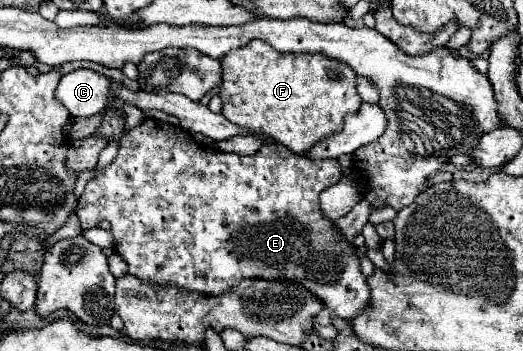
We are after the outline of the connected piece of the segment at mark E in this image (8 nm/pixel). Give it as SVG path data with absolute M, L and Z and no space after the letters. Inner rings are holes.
M144 119L140 125L132 127L130 131L124 131L124 135L120 139L118 155L114 157L114 161L110 165L102 167L102 169L96 169L94 177L86 183L86 191L78 199L76 215L80 217L82 229L96 227L102 219L108 219L112 223L114 251L128 263L128 271L132 275L136 275L138 279L144 279L144 281L150 281L150 283L156 283L156 285L174 283L182 289L198 291L198 293L204 293L204 295L220 295L226 289L236 287L242 279L286 277L286 279L298 281L302 287L306 287L308 291L318 295L322 299L324 307L332 309L342 319L354 319L356 315L360 315L368 309L368 305L370 305L370 287L366 283L366 277L360 271L360 261L354 253L354 247L340 237L340 233L336 231L336 227L330 219L324 219L320 215L320 201L318 201L318 195L326 187L338 183L340 177L342 177L342 173L340 173L340 165L338 165L336 159L322 159L322 161L304 159L300 155L294 155L292 151L288 151L280 143L262 145L258 153L248 155L248 157L240 157L240 155L234 155L234 153L222 153L222 151L216 151L212 147L196 143L192 139L192 135L188 131L184 131L182 127L176 127L176 125L170 125L170 123L160 123L158 119Z

